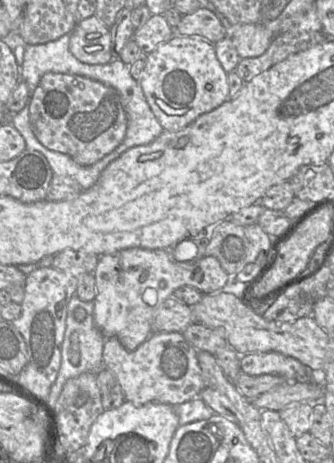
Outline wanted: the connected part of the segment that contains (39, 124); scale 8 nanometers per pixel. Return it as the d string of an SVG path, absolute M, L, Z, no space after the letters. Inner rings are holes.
M45 73L29 101L30 127L46 148L70 156L80 165L91 165L123 141L127 115L118 91L88 77Z

